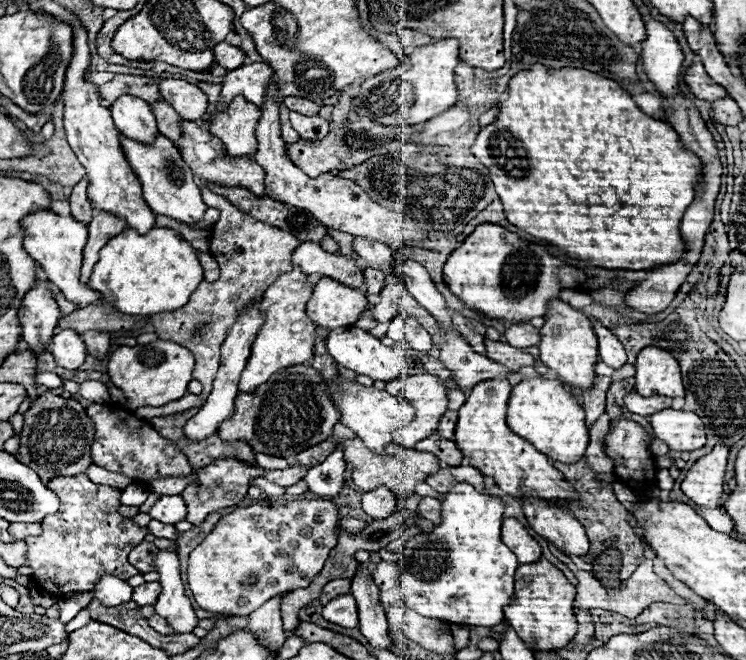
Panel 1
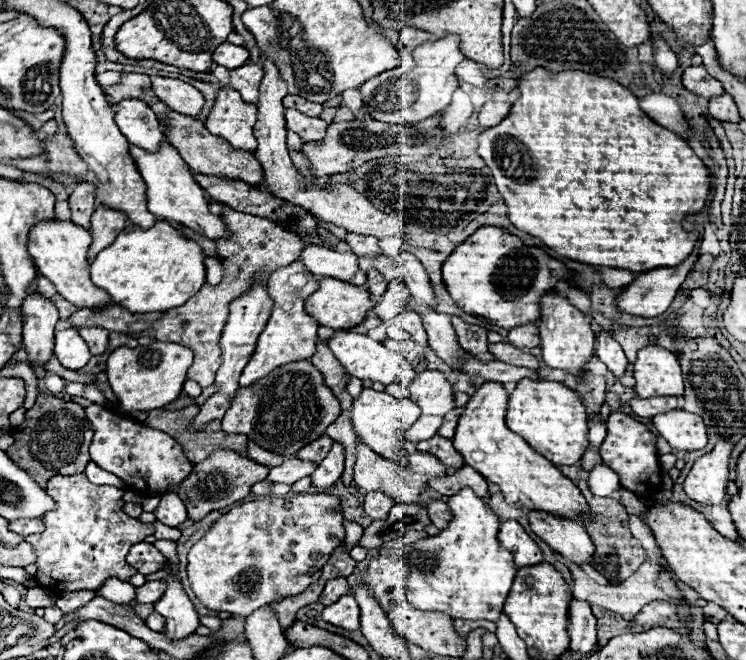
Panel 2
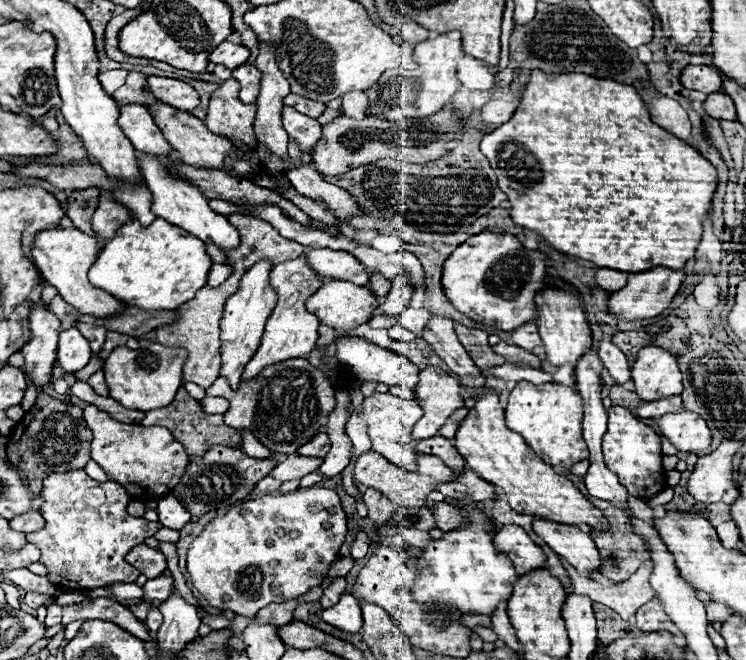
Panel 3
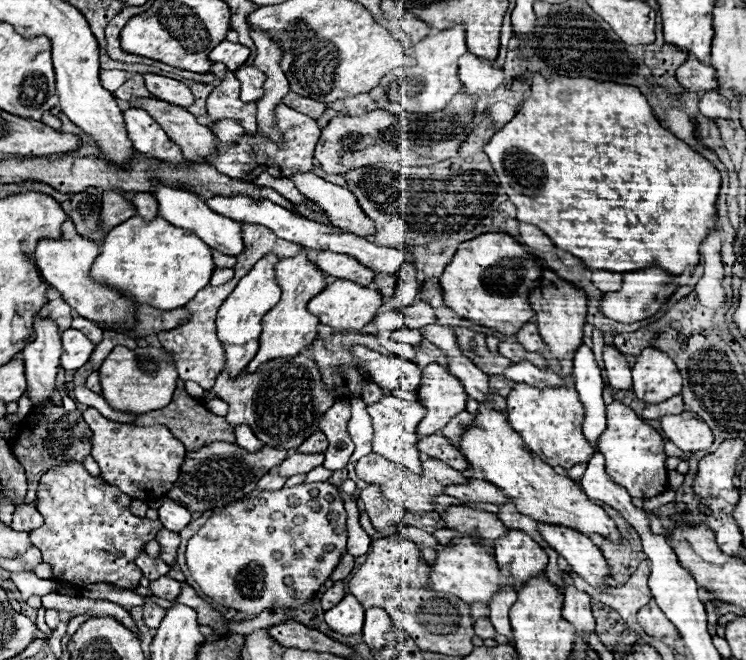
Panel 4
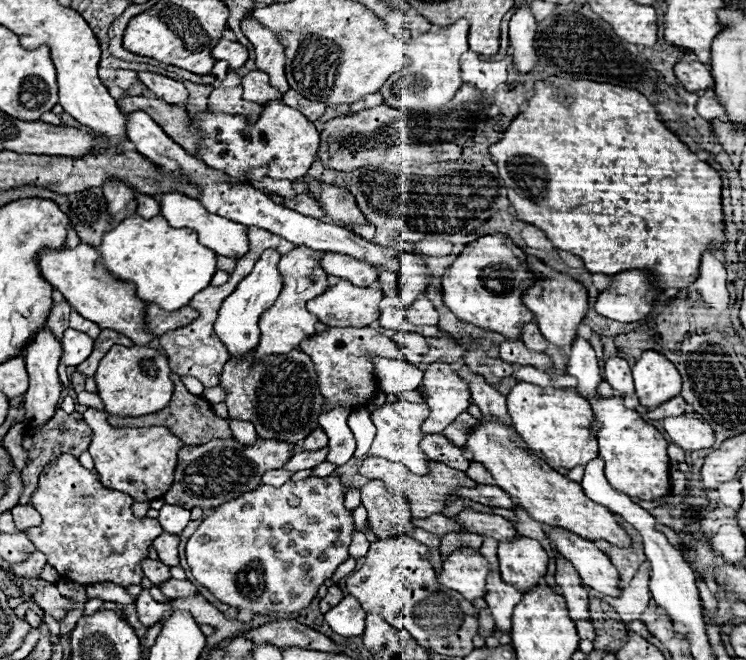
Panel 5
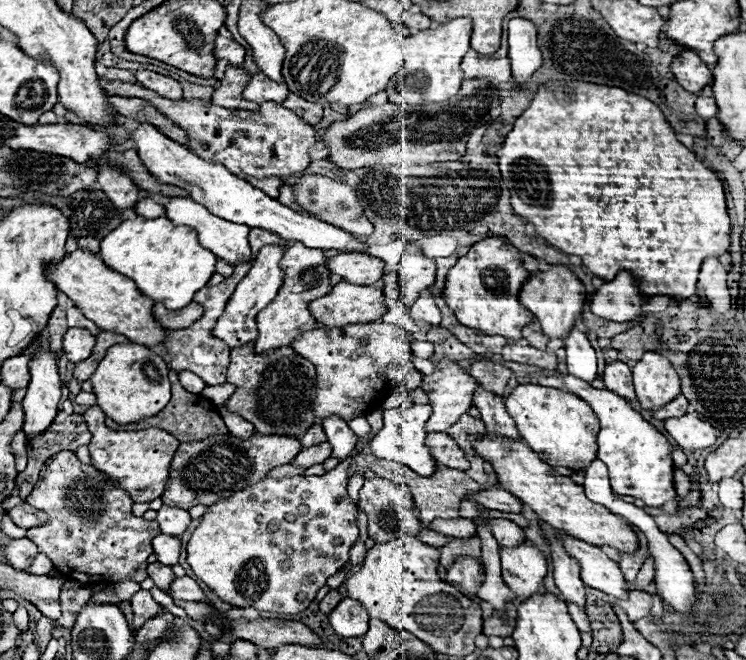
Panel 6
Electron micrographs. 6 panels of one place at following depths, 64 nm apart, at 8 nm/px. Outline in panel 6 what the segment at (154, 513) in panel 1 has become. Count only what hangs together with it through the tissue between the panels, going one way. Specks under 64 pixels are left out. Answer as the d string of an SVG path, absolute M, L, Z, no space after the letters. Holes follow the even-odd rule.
M162 506L158 510L158 516L156 516L160 528L164 534L170 534L170 536L182 536L182 532L188 528L190 524L190 514L182 508L174 508L174 506Z

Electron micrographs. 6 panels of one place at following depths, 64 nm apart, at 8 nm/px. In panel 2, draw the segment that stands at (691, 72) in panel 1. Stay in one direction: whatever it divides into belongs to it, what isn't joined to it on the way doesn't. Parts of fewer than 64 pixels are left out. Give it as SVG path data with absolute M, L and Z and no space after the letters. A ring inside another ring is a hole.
M702 64L686 68L682 80L684 80L684 86L692 94L698 94L698 96L704 96L704 98L714 98L714 96L724 94L722 84L718 80L712 80L712 76L708 76L708 72Z

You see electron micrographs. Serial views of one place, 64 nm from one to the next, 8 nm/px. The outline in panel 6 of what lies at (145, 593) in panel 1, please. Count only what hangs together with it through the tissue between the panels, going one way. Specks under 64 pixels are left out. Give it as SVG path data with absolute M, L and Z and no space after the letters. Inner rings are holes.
M184 576L184 578L176 578L170 588L168 588L168 594L176 600L200 600L200 602L208 602L204 592L200 590L200 586L196 584L196 580L192 580L190 576Z

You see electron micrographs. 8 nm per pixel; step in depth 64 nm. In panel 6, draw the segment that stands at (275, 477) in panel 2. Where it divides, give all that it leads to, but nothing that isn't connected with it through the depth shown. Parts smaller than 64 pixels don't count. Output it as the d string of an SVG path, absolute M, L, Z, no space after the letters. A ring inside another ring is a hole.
M324 442L324 444L320 444L320 446L304 448L304 450L292 460L292 464L294 464L294 466L300 466L300 468L310 468L310 466L322 464L326 458L330 458L330 452L332 452L332 448L330 448L328 442Z

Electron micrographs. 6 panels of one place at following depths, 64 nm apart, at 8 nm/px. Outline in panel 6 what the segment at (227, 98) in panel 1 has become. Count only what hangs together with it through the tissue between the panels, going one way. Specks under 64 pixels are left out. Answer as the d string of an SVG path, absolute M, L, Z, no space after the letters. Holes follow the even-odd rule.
M258 72L250 78L248 86L244 88L244 98L252 100L256 104L262 104L264 100L274 100L276 104L284 102L284 96L288 96L288 88L284 84L276 84L266 74Z

